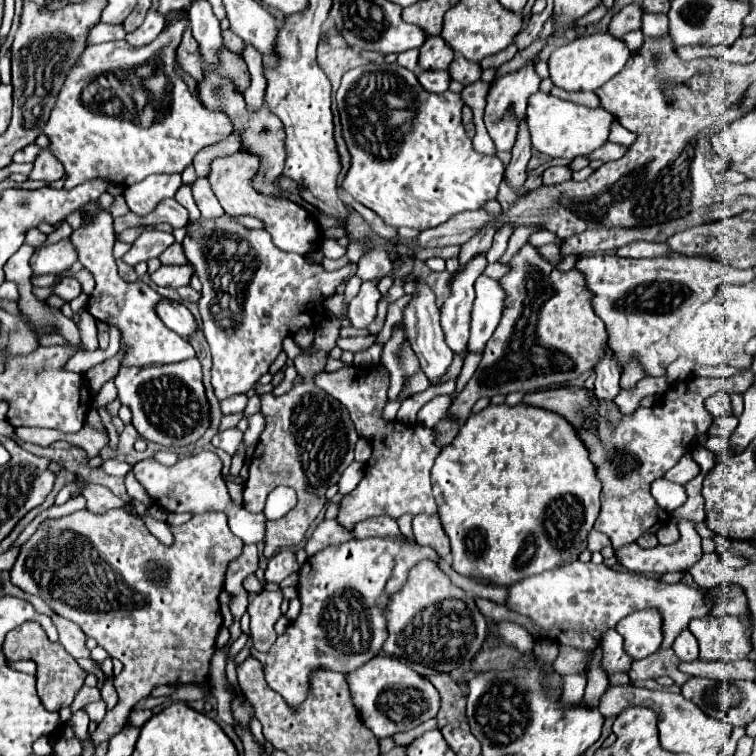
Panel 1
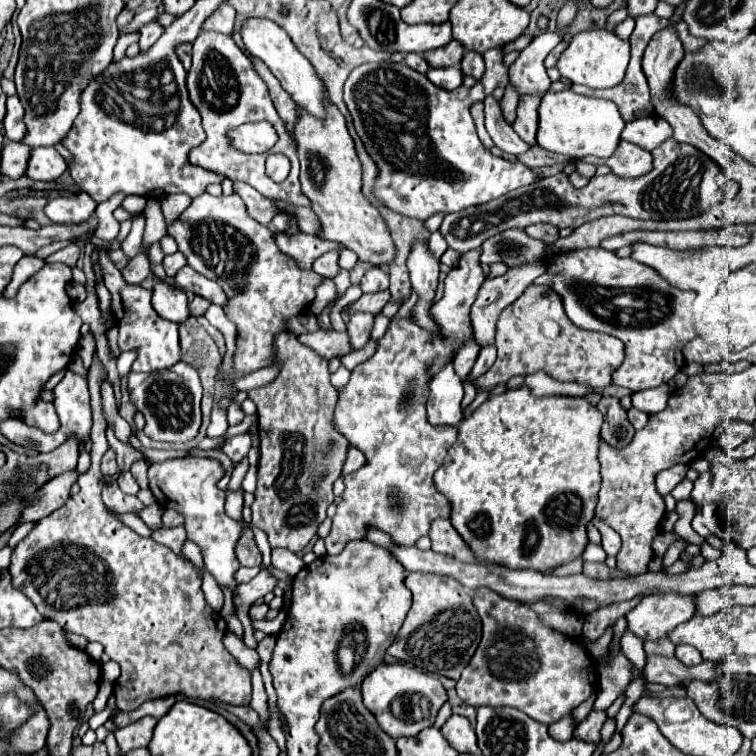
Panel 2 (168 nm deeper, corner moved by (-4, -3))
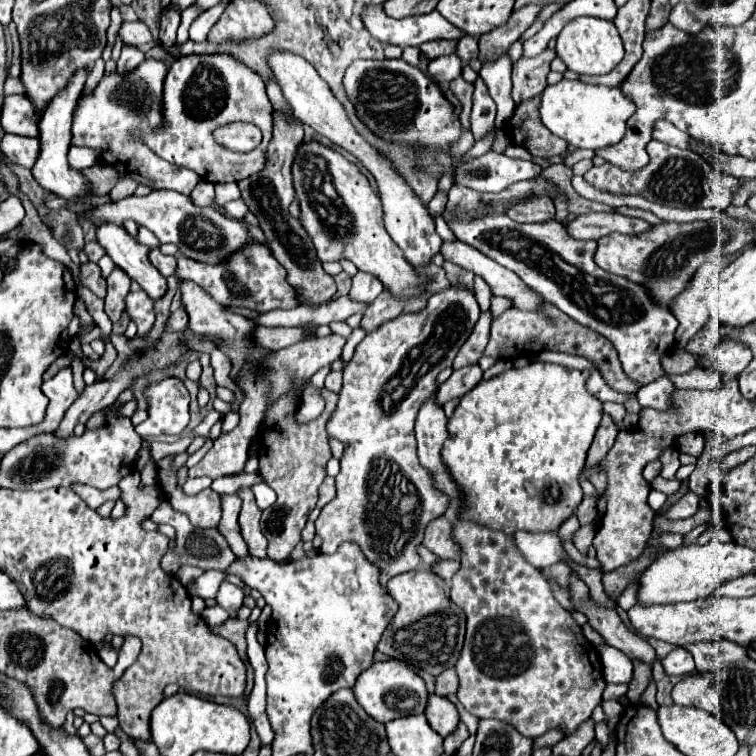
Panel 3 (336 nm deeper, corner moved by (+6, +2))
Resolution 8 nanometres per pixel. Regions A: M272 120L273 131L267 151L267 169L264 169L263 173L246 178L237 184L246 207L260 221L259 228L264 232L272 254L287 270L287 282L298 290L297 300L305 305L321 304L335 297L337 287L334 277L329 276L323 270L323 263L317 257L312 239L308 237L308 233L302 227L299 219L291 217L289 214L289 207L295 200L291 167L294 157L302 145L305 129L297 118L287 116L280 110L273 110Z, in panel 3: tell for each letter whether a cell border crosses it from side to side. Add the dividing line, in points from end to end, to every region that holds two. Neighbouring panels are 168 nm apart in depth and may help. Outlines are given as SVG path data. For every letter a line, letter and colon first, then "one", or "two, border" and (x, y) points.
A: one

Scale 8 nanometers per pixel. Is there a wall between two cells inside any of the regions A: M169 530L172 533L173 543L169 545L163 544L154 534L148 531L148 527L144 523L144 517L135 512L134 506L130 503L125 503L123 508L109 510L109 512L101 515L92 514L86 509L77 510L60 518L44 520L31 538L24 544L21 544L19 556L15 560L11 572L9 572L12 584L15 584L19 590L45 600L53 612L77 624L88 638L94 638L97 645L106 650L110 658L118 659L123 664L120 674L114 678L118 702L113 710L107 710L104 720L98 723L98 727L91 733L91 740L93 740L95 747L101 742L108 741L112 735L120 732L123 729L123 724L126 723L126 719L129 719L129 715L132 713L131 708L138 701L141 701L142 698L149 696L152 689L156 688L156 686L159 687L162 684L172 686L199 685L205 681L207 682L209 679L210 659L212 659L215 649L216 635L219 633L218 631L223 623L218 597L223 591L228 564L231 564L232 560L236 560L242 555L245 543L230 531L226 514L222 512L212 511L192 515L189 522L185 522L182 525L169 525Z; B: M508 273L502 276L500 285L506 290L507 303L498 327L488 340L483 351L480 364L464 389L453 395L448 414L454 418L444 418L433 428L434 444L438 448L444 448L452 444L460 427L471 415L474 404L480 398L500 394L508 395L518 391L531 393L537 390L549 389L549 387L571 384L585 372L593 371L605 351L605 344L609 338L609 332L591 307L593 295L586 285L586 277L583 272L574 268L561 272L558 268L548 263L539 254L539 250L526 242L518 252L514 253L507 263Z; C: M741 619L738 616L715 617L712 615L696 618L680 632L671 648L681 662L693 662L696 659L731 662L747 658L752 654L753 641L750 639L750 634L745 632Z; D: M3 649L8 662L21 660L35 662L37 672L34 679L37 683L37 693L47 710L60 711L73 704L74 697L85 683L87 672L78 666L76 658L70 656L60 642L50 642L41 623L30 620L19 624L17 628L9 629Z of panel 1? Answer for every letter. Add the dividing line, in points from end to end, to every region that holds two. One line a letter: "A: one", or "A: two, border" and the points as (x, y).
A: one
B: one
C: two, border (687, 626), (687, 629), (697, 641), (699, 658)
D: one

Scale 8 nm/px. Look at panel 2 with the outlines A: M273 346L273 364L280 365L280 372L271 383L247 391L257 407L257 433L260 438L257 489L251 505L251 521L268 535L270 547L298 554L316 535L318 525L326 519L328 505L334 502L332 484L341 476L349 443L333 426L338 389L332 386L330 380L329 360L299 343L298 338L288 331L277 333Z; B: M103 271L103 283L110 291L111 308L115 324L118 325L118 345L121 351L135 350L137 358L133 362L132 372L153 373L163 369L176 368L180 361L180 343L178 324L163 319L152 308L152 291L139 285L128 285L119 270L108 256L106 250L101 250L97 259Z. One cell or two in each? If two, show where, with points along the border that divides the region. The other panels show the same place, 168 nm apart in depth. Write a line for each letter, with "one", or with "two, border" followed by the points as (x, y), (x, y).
A: one
B: one

